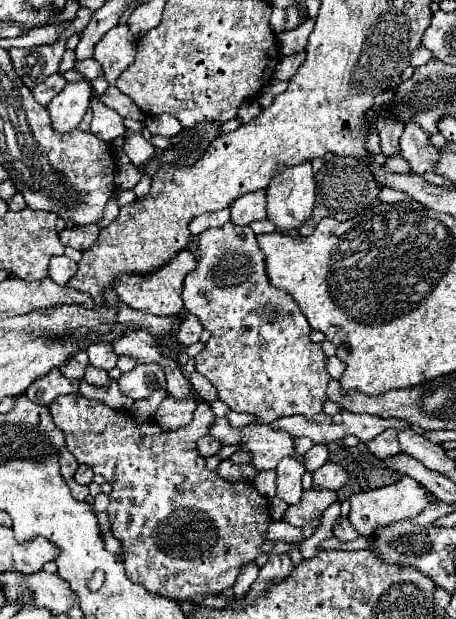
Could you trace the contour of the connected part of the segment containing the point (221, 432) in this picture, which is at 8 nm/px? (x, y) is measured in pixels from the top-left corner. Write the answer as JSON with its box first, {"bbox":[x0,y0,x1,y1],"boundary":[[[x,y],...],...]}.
{"bbox":[212,417,304,471],"boundary":[[[216,417],[212,435],[222,439],[224,445],[236,445],[242,441],[242,449],[252,451],[252,463],[258,471],[276,469],[284,457],[298,459],[304,463],[304,455],[296,453],[296,441],[286,431],[274,431],[270,425],[246,425],[232,429],[226,417]]]}

